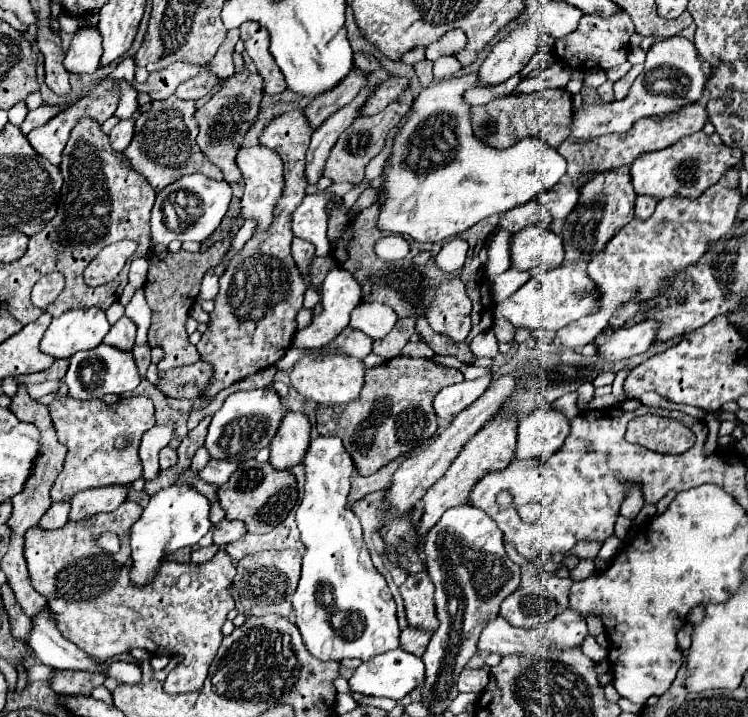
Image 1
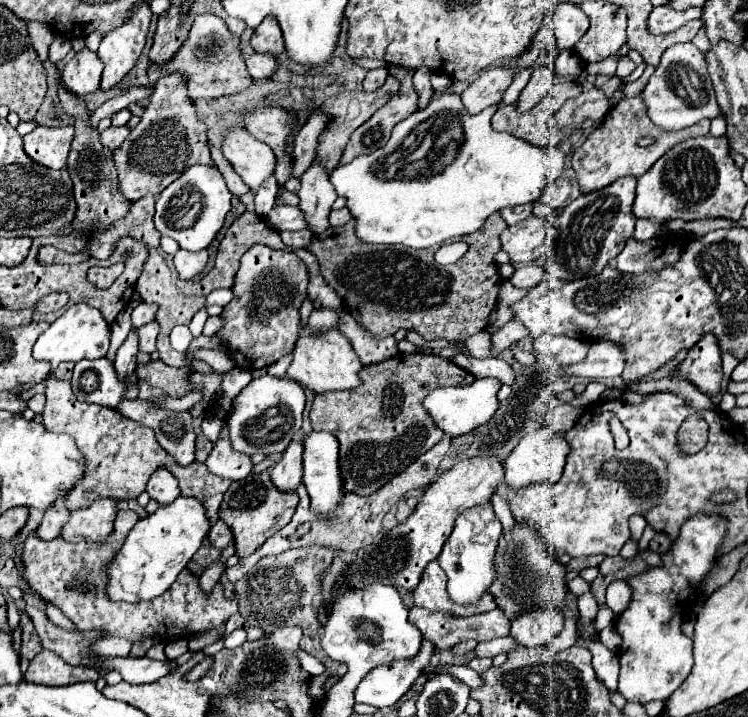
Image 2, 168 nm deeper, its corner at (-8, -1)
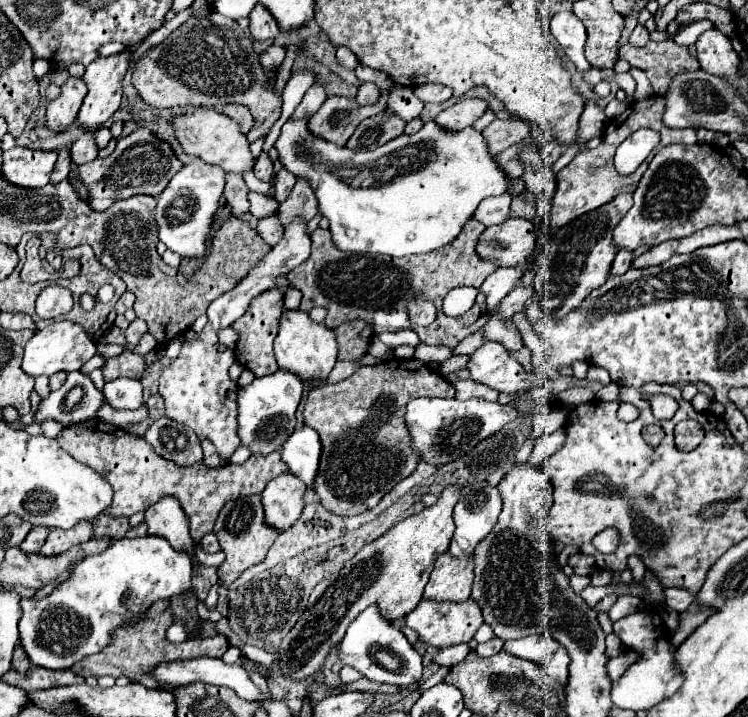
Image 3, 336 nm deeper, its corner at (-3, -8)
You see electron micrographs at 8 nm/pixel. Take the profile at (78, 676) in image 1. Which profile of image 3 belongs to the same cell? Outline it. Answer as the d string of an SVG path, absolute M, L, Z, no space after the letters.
M31 667L27 673L17 673L9 669L7 675L3 675L3 681L13 687L21 687L25 691L41 691L61 685L85 683L85 679L81 675L75 675L73 671L49 671L43 667Z

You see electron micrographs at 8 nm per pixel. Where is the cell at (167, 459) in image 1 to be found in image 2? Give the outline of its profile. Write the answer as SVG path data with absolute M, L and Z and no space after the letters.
M122 400L120 406L116 406L120 412L124 412L124 416L150 426L156 432L156 439L160 442L160 446L174 458L176 464L180 466L188 466L190 462L194 462L194 430L192 430L192 416L188 412L180 414L180 412L172 412L166 408L156 408L150 404L150 400Z

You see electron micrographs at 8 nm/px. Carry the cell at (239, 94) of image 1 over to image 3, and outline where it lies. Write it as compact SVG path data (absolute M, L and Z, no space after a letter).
M227 175L227 183L225 183L225 199L227 203L231 205L231 213L235 217L241 217L243 213L249 211L249 199L247 199L247 185L241 177L235 177L235 175Z

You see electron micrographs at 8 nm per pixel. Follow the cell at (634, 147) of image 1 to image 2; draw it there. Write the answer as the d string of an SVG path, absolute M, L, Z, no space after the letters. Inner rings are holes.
M640 96L630 98L630 100L620 100L616 106L612 106L608 110L602 124L588 134L584 144L580 144L572 152L570 162L572 162L576 180L578 180L582 192L600 190L622 176L642 176L670 148L674 148L676 144L680 144L688 138L706 136L710 130L710 120L700 120L700 124L696 124L692 128L684 128L680 132L664 132L652 124L652 120L642 112L642 106L644 104L642 104ZM640 138L652 138L652 144L640 146L638 144Z

